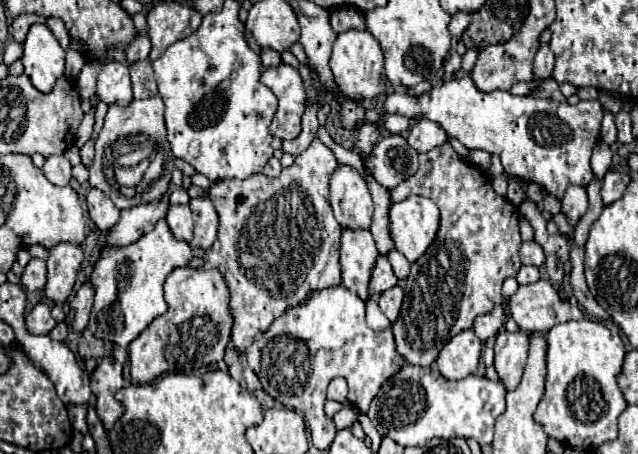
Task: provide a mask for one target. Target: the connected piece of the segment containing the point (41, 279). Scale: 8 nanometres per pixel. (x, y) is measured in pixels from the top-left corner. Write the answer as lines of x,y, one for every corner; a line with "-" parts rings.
32,258
22,274
22,286
26,290
42,290
46,286
46,260

